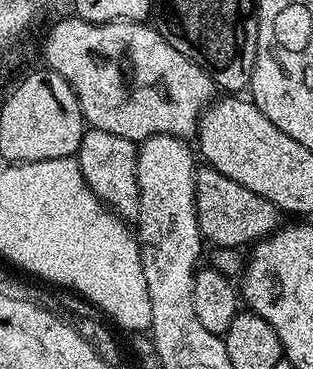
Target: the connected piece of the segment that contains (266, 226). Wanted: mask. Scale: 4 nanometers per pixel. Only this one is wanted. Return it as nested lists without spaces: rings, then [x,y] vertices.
[[[205,165],[202,168],[197,171],[197,224],[202,240],[209,242],[210,239],[213,247],[241,249],[244,243],[252,245],[277,230],[279,212],[267,197],[251,193],[251,189],[239,185],[239,181],[231,181],[231,177],[223,177],[223,173],[213,167]]]

